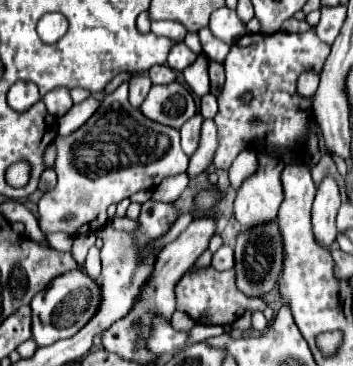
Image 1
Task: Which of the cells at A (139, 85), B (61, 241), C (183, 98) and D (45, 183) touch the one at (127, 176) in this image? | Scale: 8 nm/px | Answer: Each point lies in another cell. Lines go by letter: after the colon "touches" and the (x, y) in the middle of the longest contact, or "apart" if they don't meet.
A: touches (128, 98)
B: touches (61, 232)
C: touches (155, 121)
D: touches (55, 183)

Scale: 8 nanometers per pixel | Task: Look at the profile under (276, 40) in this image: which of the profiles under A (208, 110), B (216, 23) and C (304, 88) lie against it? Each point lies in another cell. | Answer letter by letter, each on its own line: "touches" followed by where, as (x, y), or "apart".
A: touches (217, 106)
B: touches (238, 38)
C: touches (297, 81)

